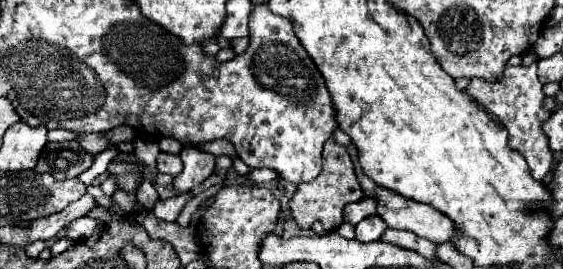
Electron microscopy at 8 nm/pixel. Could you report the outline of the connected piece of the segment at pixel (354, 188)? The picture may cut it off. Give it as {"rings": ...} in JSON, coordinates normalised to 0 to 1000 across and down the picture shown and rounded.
{"rings":[[[583,520],[575,535],[572,602],[575,602],[572,610],[572,639],[554,677],[536,677],[529,691],[522,736],[515,743],[515,773],[519,773],[522,818],[526,818],[526,833],[533,848],[551,848],[558,825],[568,825],[579,862],[590,862],[607,833],[611,766],[622,758],[622,751],[643,743],[647,721],[639,706],[639,684],[636,684],[632,647],[629,647],[625,595],[622,595],[622,580],[618,580],[611,543],[597,535],[593,520]]]}

